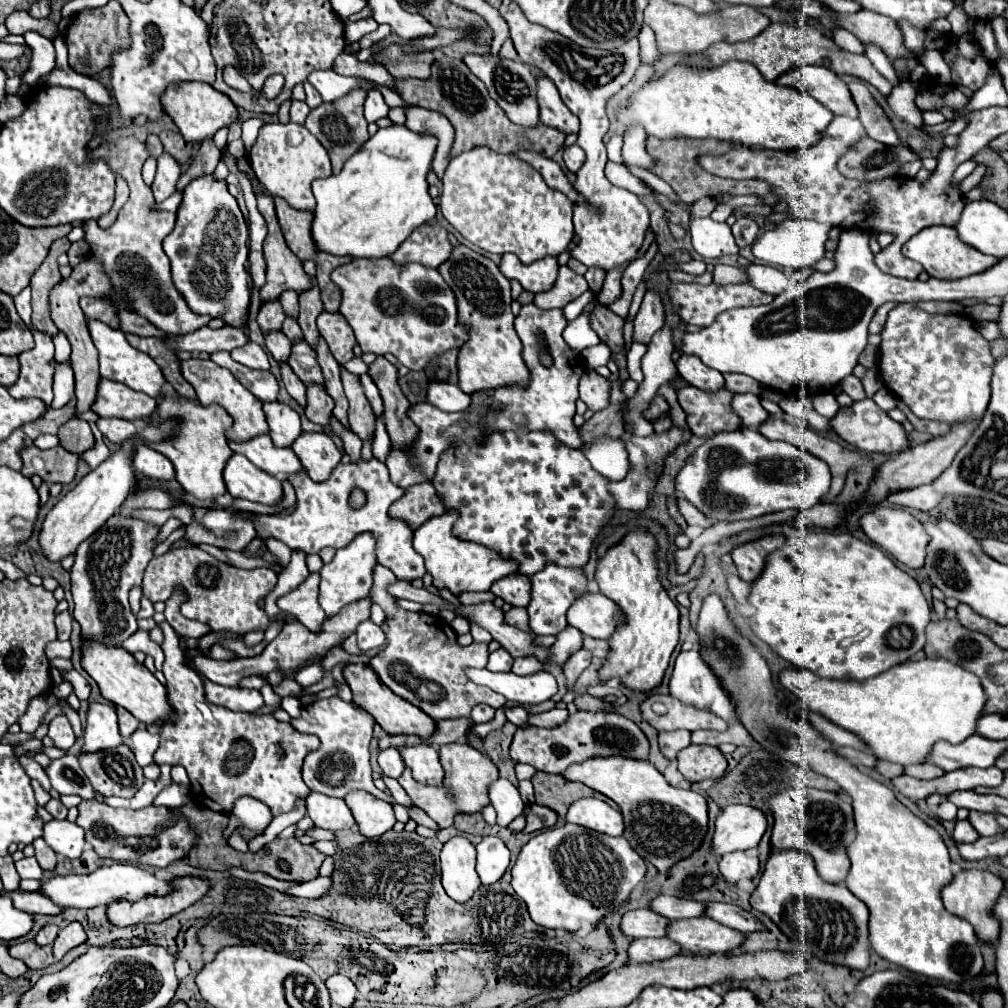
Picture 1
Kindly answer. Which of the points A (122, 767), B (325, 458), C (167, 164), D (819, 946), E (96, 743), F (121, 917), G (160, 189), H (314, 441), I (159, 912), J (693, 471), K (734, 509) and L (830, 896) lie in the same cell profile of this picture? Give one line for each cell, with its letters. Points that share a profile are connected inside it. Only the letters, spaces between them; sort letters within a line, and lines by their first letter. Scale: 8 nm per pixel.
A
B H
C G
D L
E
F I
J K

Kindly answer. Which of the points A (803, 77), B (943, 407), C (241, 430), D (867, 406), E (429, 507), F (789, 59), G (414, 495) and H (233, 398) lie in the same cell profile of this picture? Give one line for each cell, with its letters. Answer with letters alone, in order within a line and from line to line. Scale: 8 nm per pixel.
A
B
C H
D
E G
F

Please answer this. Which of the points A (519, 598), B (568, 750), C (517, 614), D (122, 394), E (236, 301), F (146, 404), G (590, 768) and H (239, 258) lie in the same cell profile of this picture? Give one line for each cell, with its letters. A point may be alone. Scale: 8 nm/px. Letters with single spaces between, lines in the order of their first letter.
A
B
C
D F
E H
G

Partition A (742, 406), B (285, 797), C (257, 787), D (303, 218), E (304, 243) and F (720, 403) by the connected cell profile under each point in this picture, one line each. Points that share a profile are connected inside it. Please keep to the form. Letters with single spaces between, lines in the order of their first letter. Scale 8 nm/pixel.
A
B C
D E
F

